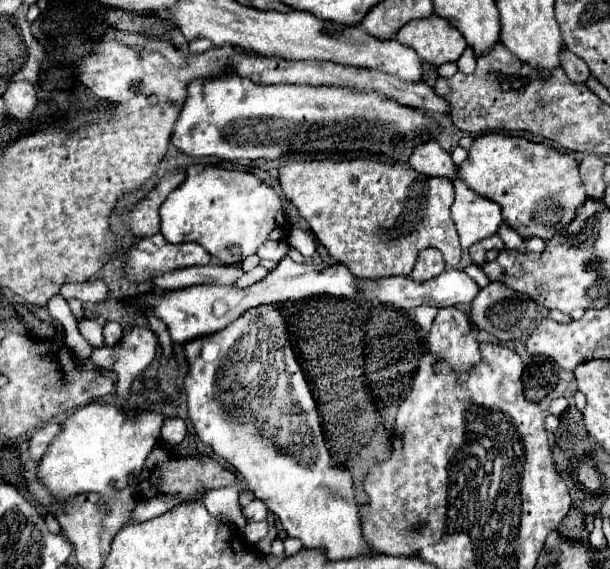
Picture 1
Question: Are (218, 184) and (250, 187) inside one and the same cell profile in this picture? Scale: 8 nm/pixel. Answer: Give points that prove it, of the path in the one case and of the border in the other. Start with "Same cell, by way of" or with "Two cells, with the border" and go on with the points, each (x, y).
Same cell, by way of (234, 188)

